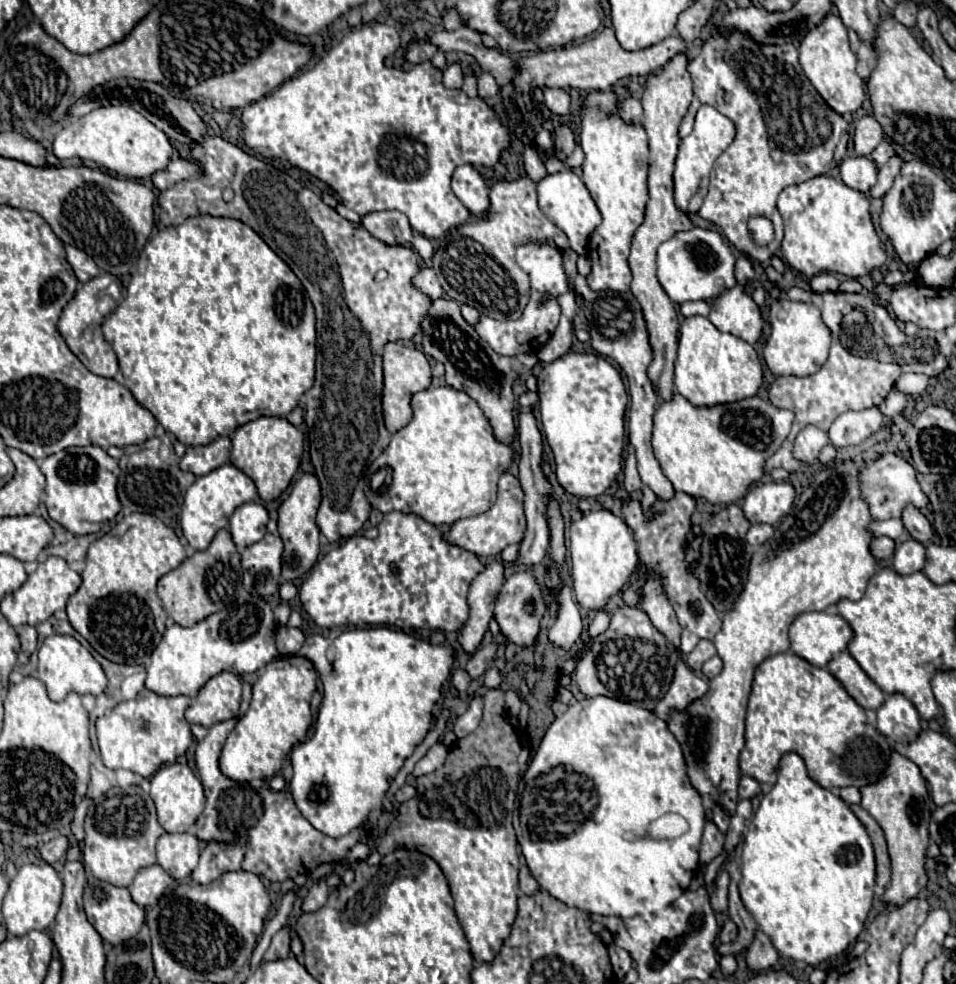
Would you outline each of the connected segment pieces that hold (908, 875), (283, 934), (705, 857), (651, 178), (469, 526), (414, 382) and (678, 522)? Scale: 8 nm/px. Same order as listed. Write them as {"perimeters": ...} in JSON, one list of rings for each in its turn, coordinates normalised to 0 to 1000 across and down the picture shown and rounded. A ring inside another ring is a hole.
{"perimeters":[[[[933,763],[921,792],[916,796],[900,800],[900,806],[900,818],[923,840],[929,855],[929,867],[933,873],[933,895],[931,901],[925,905],[923,914],[929,918],[929,922],[944,920],[946,916],[954,914],[960,905],[964,905],[971,897],[967,873],[971,861],[971,834],[977,818],[969,802],[969,794],[964,792],[960,779],[952,775],[952,771],[939,767],[939,763]]],[[[295,942],[287,952],[276,968],[276,977],[287,977],[287,975],[299,975],[303,968],[303,944]]],[[[741,834],[734,849],[734,861],[732,861],[732,877],[743,877],[757,861],[757,849],[751,845],[747,834]]],[[[707,56],[692,74],[678,80],[674,97],[672,97],[672,109],[674,109],[674,123],[672,129],[678,135],[680,145],[680,174],[678,174],[678,196],[680,204],[676,208],[676,221],[674,227],[667,231],[661,243],[661,255],[657,261],[659,273],[661,273],[661,300],[667,304],[674,326],[680,340],[680,351],[684,357],[684,365],[678,373],[678,383],[682,387],[684,399],[690,408],[701,408],[705,403],[705,367],[707,367],[707,353],[709,353],[709,316],[697,296],[692,294],[688,282],[686,282],[686,253],[697,243],[705,241],[709,235],[726,233],[726,227],[720,223],[715,214],[709,212],[705,206],[705,162],[709,158],[711,137],[709,129],[713,119],[718,117],[724,103],[724,82],[718,72],[718,58]]],[[[527,481],[521,489],[521,507],[519,511],[504,523],[498,525],[490,525],[490,527],[481,527],[477,529],[467,548],[471,552],[481,554],[487,560],[498,562],[500,566],[519,566],[523,564],[523,560],[531,554],[542,554],[546,552],[550,542],[550,525],[548,525],[548,499],[544,495],[544,489],[536,483],[536,481]]],[[[404,349],[402,353],[402,401],[400,401],[400,414],[402,414],[402,428],[406,440],[418,438],[429,430],[429,405],[433,399],[444,397],[452,391],[452,373],[446,365],[446,361],[437,355],[423,353],[418,349]]],[[[707,501],[703,509],[686,509],[682,513],[680,519],[692,519],[692,523],[680,532],[674,529],[669,509],[657,507],[653,517],[651,517],[657,536],[663,540],[663,548],[667,552],[667,564],[669,564],[676,580],[684,578],[695,588],[695,599],[699,603],[699,609],[705,615],[705,621],[709,625],[711,637],[713,637],[713,658],[711,660],[715,666],[720,666],[730,655],[730,651],[734,651],[734,649],[745,651],[747,645],[755,639],[753,625],[747,621],[745,613],[732,601],[730,588],[726,584],[718,582],[718,572],[715,572],[718,550],[715,550],[715,546],[722,540],[722,523],[724,523],[726,515],[728,515],[726,505],[722,505],[718,501]]]]}

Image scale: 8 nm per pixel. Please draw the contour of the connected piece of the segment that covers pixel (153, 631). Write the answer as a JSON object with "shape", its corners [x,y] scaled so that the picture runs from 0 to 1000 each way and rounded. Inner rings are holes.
{"shape":[[[138,521],[94,554],[86,595],[69,615],[73,635],[113,672],[153,676],[174,641],[174,623],[163,605],[163,592],[192,566],[192,556],[178,536],[161,523]]]}

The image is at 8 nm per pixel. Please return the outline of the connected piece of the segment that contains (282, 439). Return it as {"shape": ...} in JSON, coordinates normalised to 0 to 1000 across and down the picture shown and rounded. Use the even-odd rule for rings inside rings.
{"shape":[[[272,424],[245,438],[241,471],[266,489],[274,509],[287,509],[301,497],[308,481],[312,479],[316,448],[316,438],[301,430],[299,424]]]}

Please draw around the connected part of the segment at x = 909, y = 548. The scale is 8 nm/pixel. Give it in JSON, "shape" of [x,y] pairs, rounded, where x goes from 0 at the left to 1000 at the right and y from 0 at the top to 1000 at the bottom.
{"shape":[[[950,548],[941,552],[933,566],[935,580],[944,580],[944,584],[952,584],[952,580],[964,580],[967,576],[967,556],[964,552]]]}

